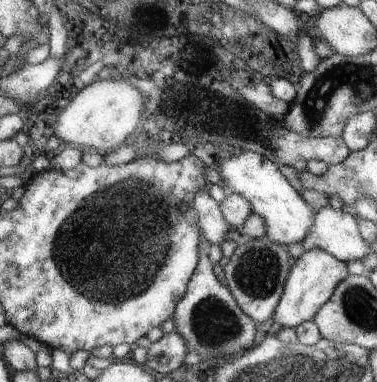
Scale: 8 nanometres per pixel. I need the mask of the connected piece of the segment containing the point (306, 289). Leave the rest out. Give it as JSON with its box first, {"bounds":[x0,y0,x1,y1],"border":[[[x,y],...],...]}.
{"bounds":[272,248,350,328],"border":[[[313,248],[303,252],[294,260],[292,272],[286,281],[286,286],[272,320],[281,328],[298,328],[305,322],[313,321],[321,308],[332,298],[338,284],[350,275],[348,263],[332,256],[325,249]]]}

